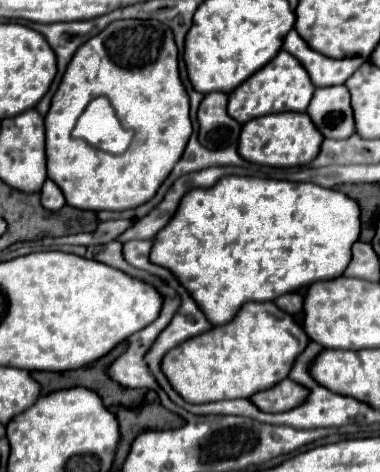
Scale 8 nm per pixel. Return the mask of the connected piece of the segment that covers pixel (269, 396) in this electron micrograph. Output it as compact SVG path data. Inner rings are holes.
M283 380L281 384L277 384L277 388L269 388L269 392L259 392L257 396L251 396L251 400L263 412L287 412L305 402L307 396L307 388L301 388L301 384L293 380Z

